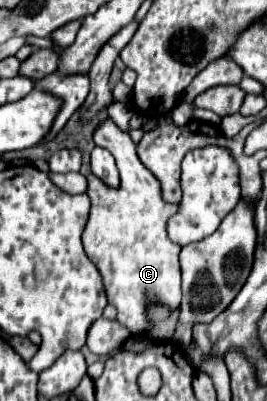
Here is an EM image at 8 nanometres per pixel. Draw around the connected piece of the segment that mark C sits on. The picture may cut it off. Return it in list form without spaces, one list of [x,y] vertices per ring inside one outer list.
[[[106,120],[94,132],[94,142],[112,152],[122,184],[118,190],[112,190],[94,174],[86,177],[86,192],[92,200],[92,208],[82,232],[82,244],[102,274],[108,304],[118,310],[116,320],[132,334],[146,334],[152,328],[146,314],[148,304],[166,304],[170,310],[180,306],[180,246],[170,242],[166,232],[166,222],[178,212],[178,208],[162,200],[158,180],[146,166],[142,166],[136,154],[136,144],[128,132],[122,132],[112,120]]]

